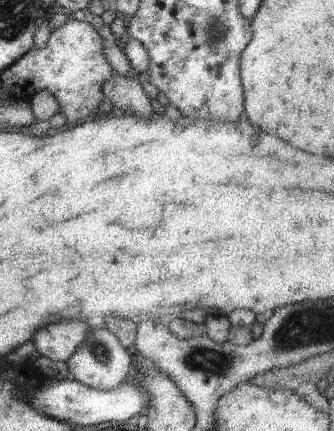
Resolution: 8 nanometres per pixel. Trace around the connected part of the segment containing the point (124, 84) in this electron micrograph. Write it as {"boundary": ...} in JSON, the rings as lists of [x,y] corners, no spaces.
{"boundary":[[[115,74],[101,85],[101,93],[105,100],[122,109],[125,114],[137,115],[143,119],[153,119],[155,115],[149,98],[136,79]]]}

